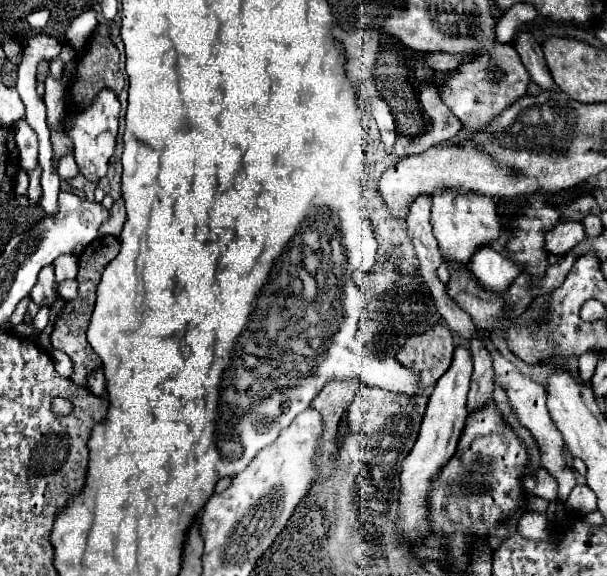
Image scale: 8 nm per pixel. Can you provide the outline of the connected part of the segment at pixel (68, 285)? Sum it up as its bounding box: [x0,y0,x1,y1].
[60,280,78,300]

